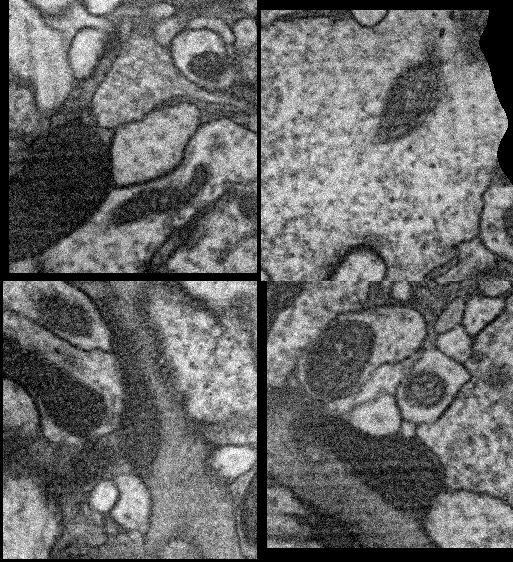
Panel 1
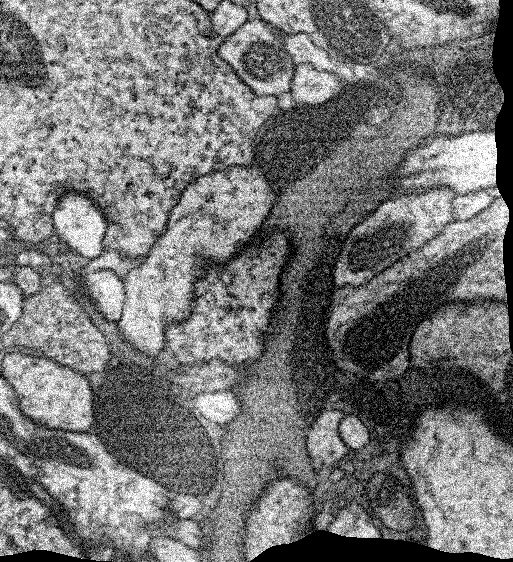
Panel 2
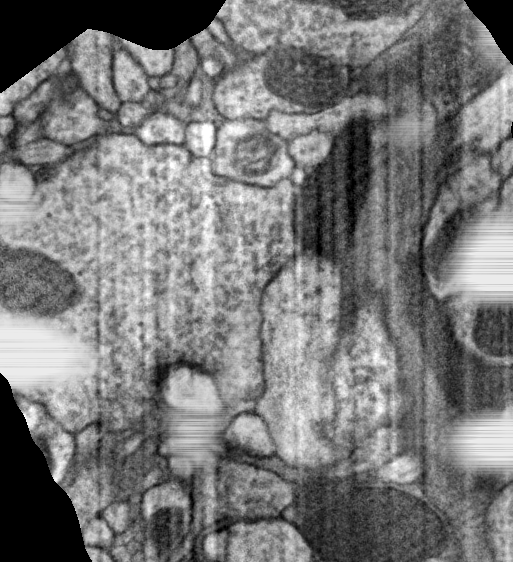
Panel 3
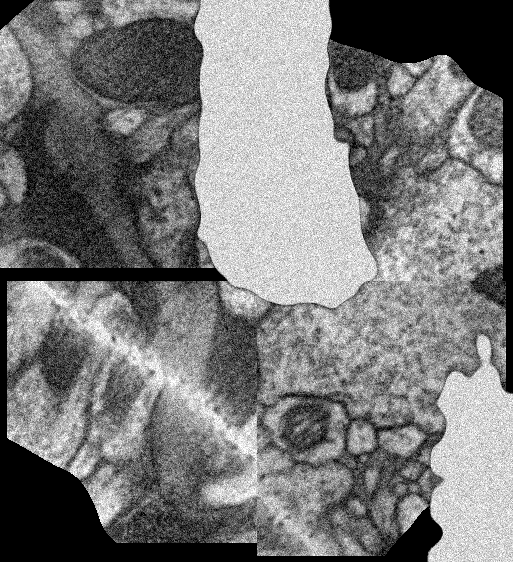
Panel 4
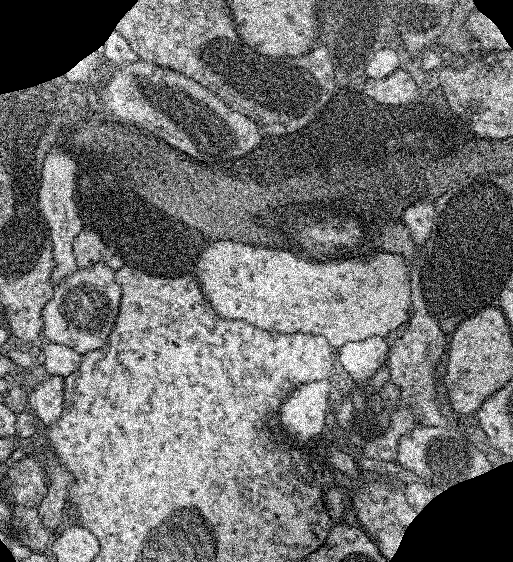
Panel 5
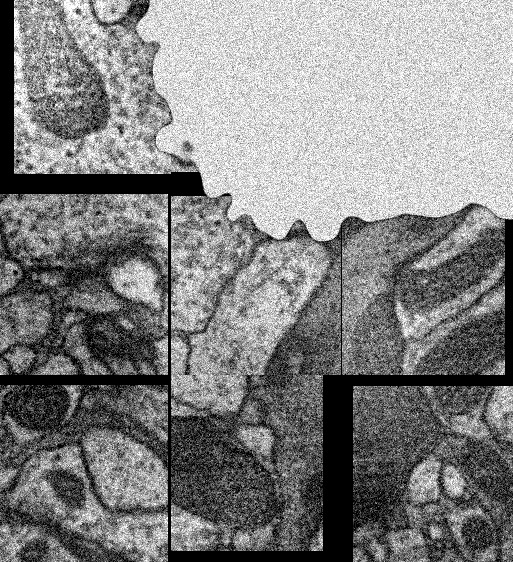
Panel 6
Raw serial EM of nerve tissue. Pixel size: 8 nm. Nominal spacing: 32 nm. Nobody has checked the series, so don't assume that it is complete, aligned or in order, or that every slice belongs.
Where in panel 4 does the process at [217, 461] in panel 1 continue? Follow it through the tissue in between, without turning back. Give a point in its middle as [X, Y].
[123, 122]

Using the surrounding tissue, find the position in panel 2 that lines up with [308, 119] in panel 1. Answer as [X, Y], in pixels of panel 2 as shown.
[117, 61]

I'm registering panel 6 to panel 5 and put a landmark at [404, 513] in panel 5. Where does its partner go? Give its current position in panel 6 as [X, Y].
[8, 340]

